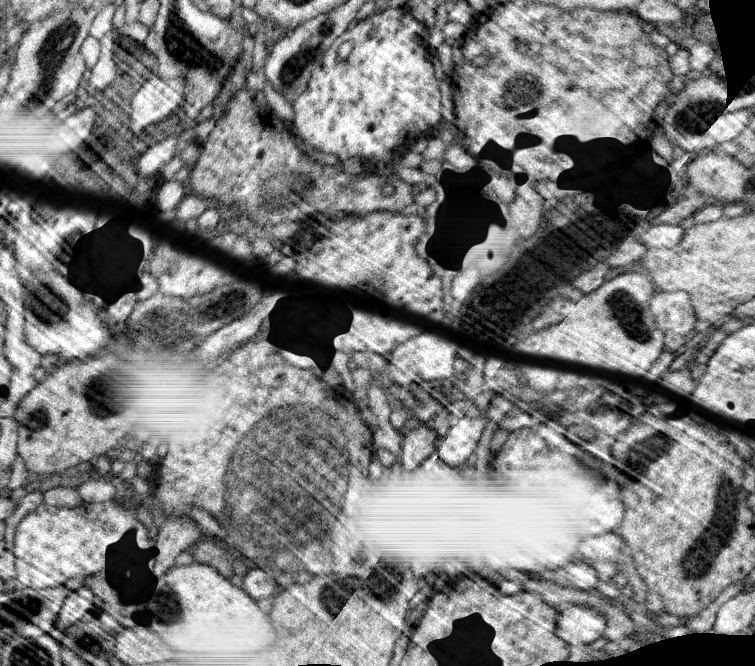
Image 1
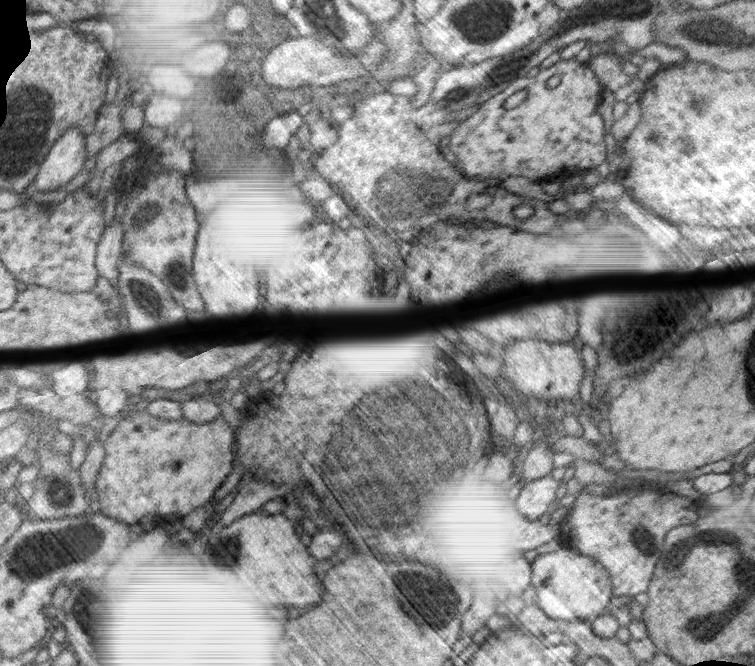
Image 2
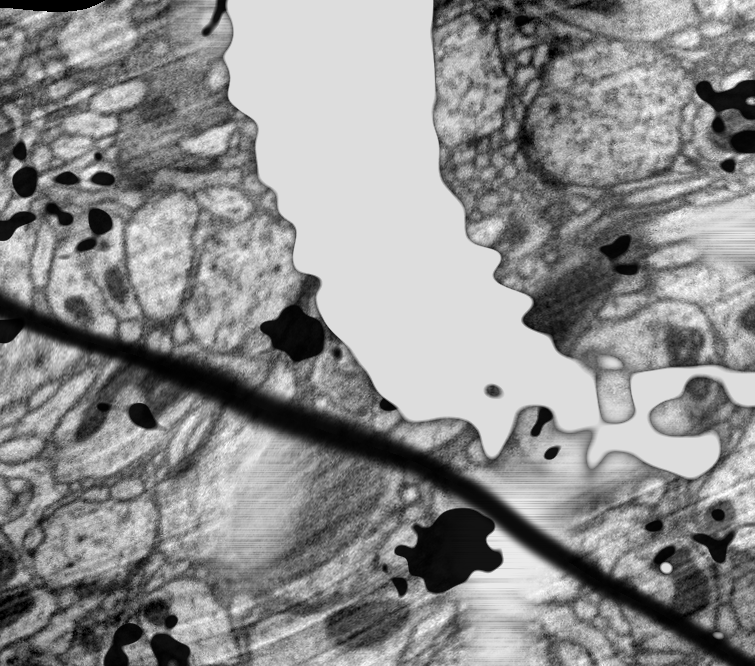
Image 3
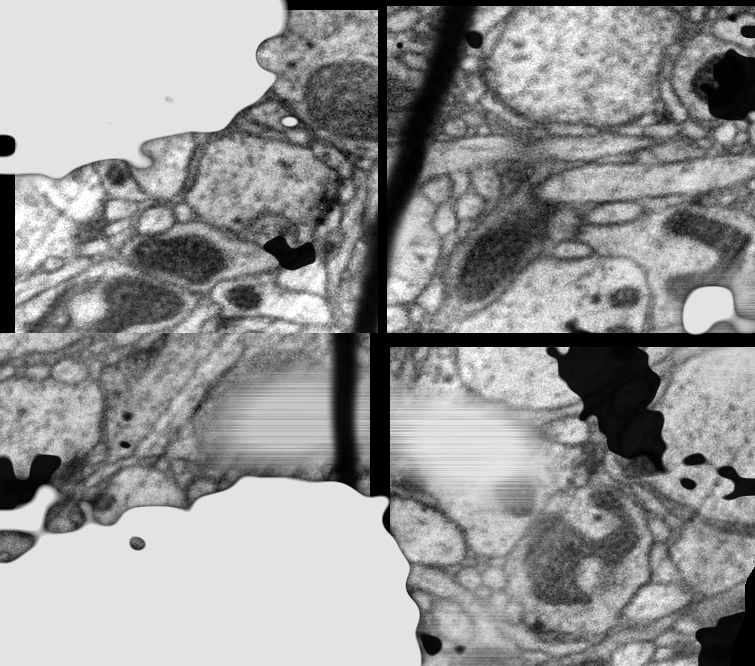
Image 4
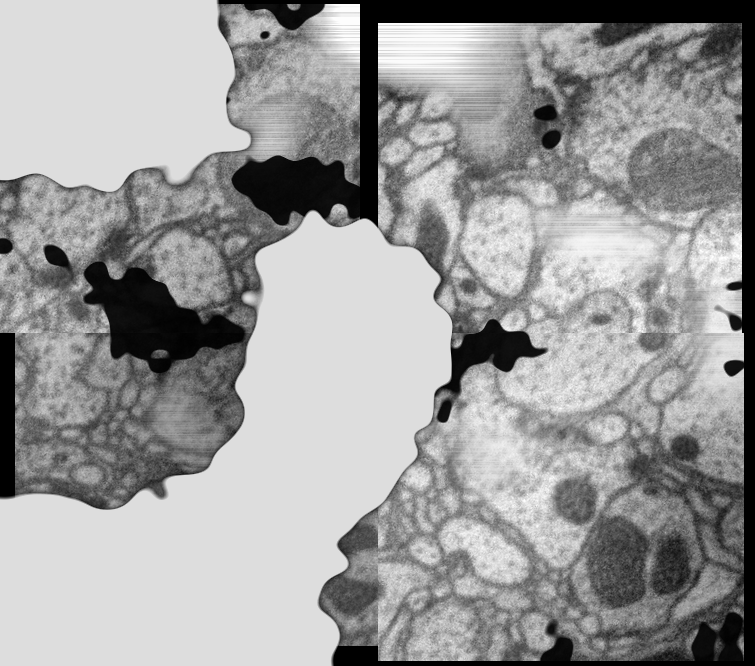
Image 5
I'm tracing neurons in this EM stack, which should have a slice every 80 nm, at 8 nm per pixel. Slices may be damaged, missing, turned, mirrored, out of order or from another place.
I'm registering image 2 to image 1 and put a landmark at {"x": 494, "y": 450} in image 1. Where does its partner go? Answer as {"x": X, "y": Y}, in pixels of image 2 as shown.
{"x": 571, "y": 512}

